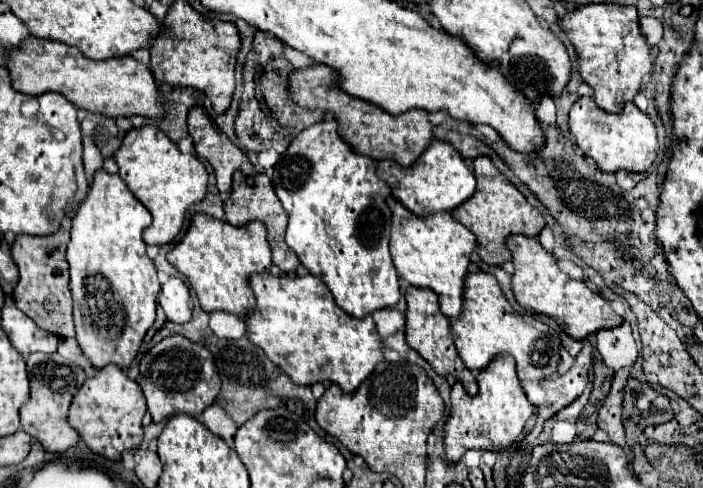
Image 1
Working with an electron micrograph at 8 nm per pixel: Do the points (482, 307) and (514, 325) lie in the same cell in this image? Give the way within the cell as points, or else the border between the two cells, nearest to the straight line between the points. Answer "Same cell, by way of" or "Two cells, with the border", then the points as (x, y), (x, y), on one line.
Same cell, by way of (509, 331)

